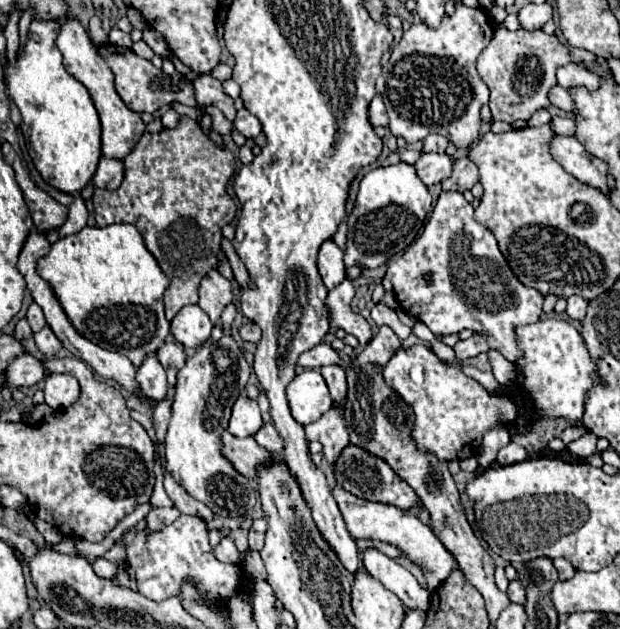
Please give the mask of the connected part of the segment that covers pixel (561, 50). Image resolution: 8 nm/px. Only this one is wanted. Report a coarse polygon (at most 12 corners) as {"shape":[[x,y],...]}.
{"shape":[[497,29],[477,59],[495,121],[549,105],[569,49]]}

